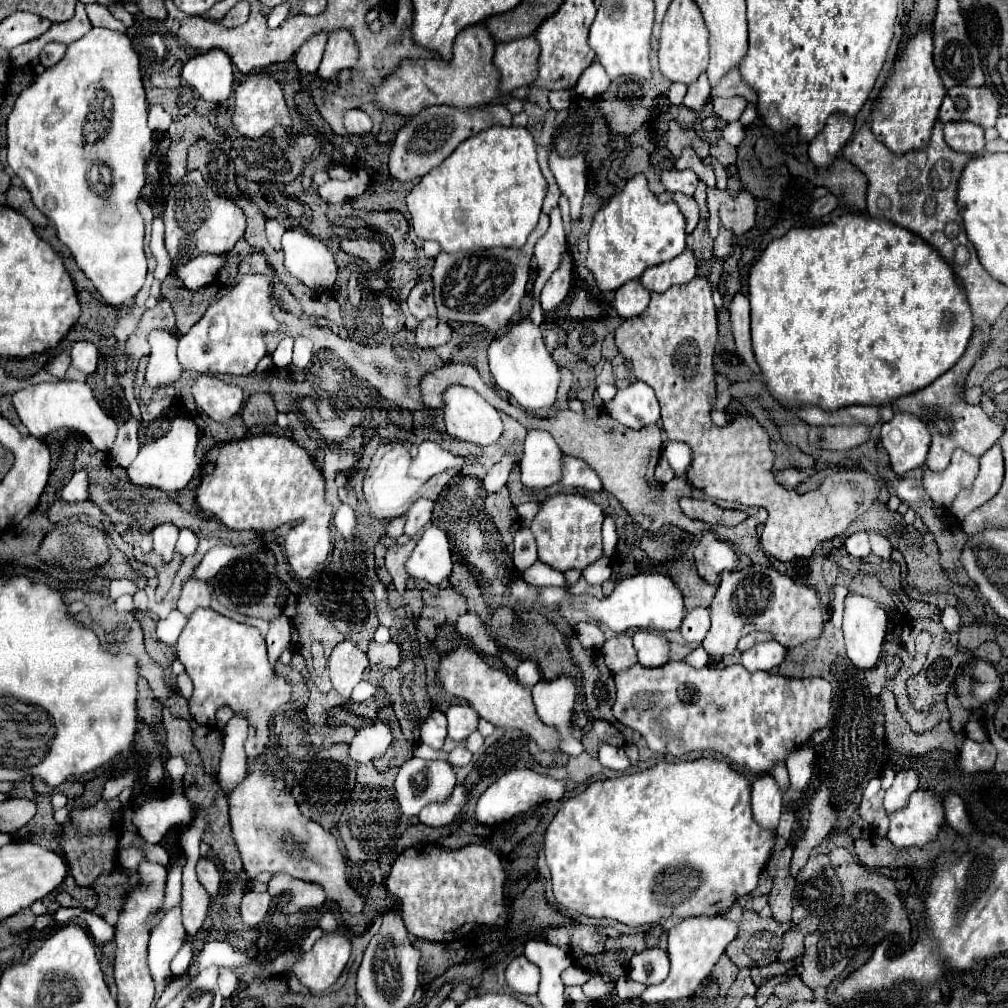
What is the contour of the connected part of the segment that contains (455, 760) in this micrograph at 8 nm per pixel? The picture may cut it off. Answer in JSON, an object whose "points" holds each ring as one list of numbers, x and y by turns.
{"points":[[460,744,460,746,456,746,456,748,450,752,448,762,450,762,452,766,464,766,464,764,470,762,470,758,472,758,472,752,468,752,468,750]]}

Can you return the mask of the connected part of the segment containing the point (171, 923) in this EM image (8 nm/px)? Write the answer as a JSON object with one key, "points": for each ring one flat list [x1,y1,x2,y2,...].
{"points":[[176,906,164,916,160,926,152,930,148,942,148,966,158,988,166,988,170,984,172,980,170,962,184,944,184,940,186,940,186,932,182,926,180,906]]}

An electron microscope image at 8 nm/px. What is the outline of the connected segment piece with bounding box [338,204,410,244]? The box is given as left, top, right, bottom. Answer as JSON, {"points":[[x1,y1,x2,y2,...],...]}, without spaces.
{"points":[[340,204,338,212,342,212,340,216,354,214,354,216,364,218,370,226,376,226,382,232,386,232,394,240,394,244,408,244,410,242,410,238,408,238,408,222,406,222,404,214,398,212,398,210,366,212,366,210,352,210,348,204]]}

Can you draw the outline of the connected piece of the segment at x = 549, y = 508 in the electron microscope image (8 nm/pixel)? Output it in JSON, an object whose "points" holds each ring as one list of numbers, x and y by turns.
{"points":[[559,494,542,502,530,526,538,544,538,558,560,572,570,568,584,570,602,558,602,522,600,506,580,494]]}

